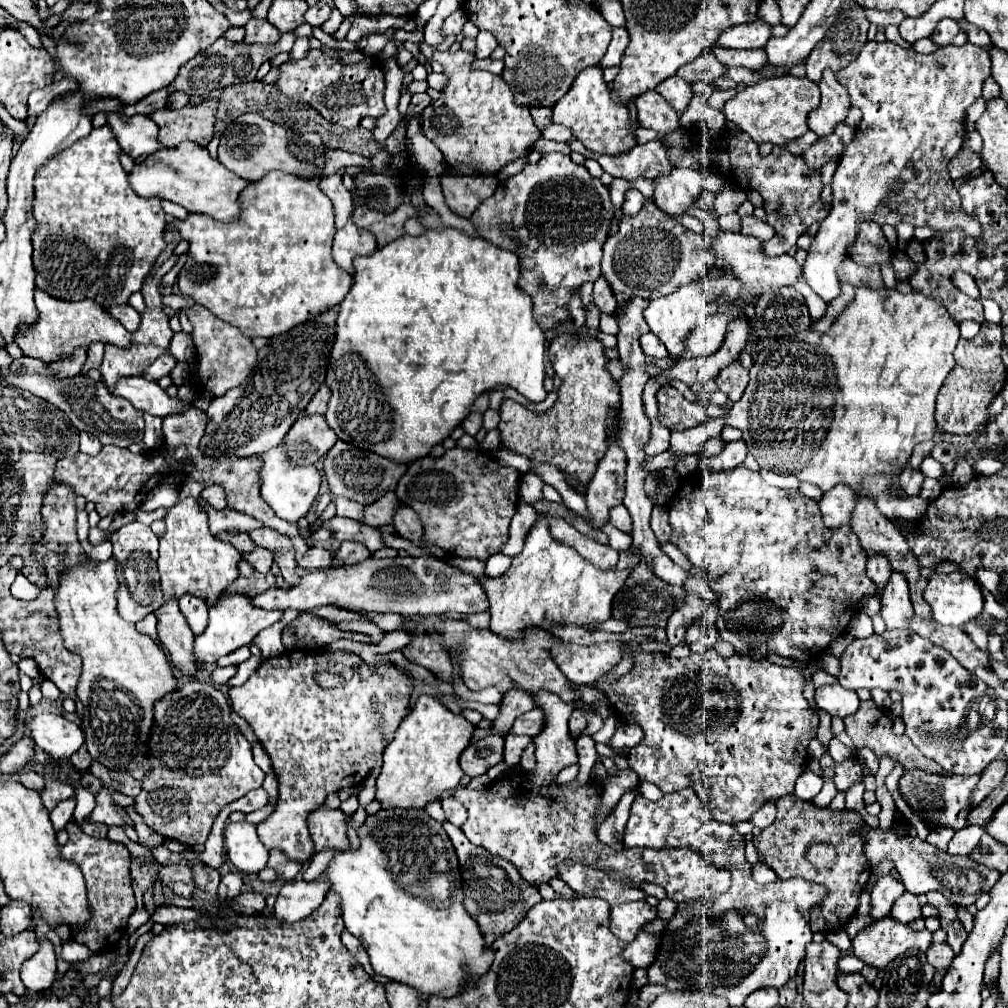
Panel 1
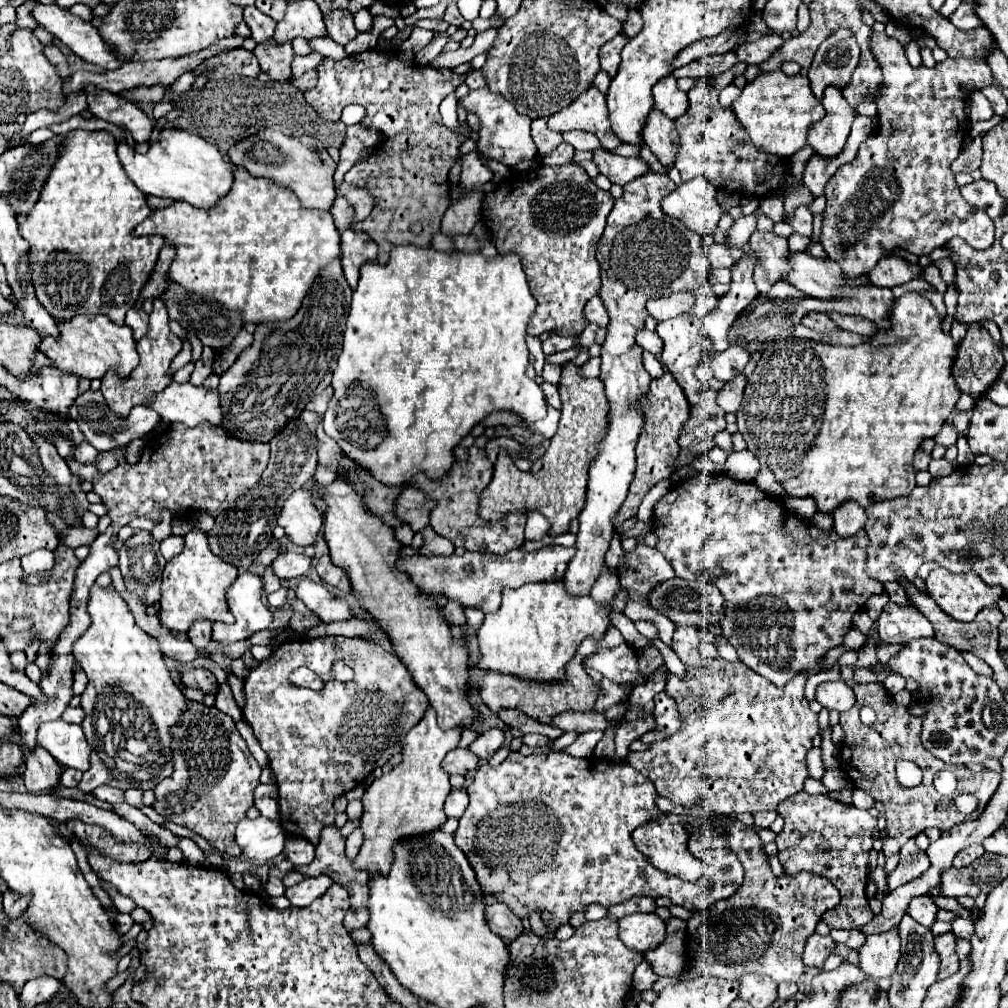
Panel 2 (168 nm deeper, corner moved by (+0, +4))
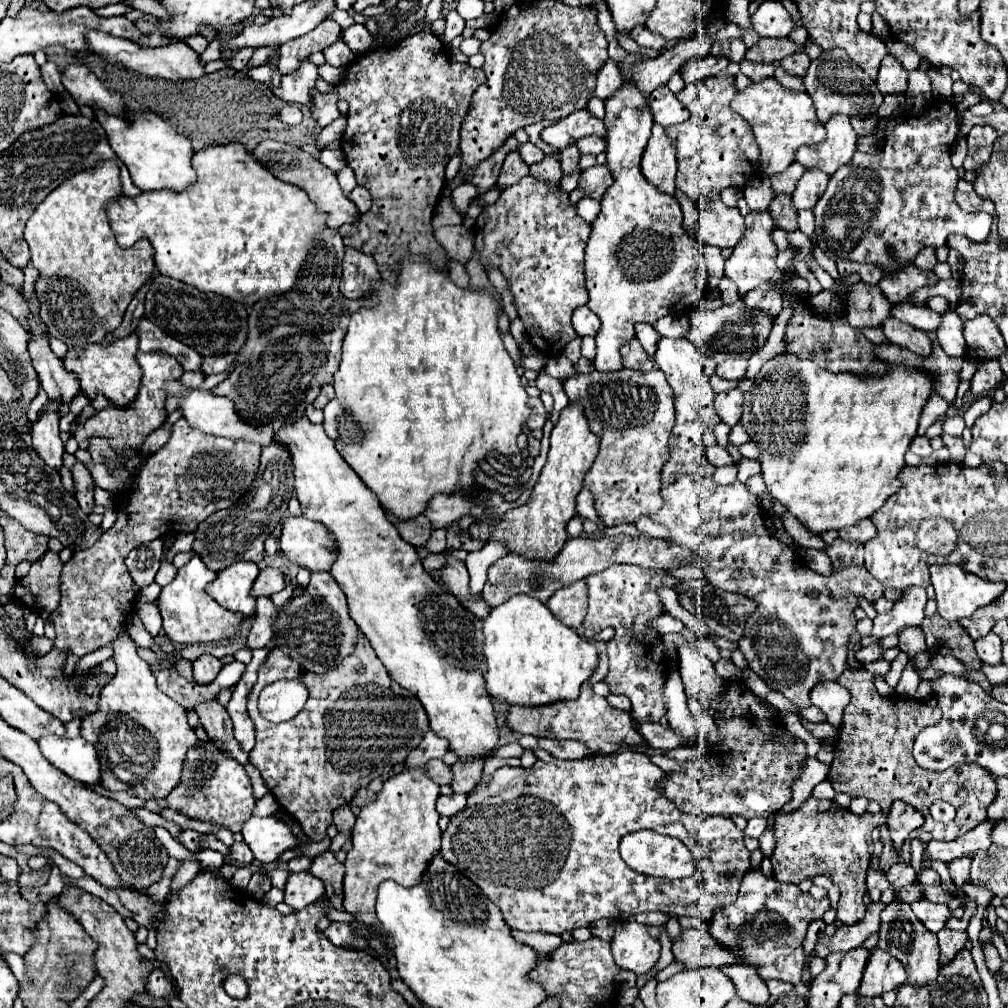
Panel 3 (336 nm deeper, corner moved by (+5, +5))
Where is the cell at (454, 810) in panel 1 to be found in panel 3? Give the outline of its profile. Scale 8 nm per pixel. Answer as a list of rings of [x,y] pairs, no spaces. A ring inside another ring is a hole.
[[[465,794],[439,796],[439,798],[437,798],[437,812],[439,812],[441,816],[451,818],[453,814],[457,814],[459,810],[465,808],[465,802],[467,802],[467,796],[465,796]]]

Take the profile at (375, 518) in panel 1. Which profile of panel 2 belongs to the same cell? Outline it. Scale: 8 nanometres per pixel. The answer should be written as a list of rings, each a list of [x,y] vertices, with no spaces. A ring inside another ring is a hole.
[[[404,487],[394,503],[394,515],[396,519],[412,525],[414,533],[418,533],[428,525],[428,515],[432,507],[434,507],[434,501],[424,499],[422,491],[414,487]]]

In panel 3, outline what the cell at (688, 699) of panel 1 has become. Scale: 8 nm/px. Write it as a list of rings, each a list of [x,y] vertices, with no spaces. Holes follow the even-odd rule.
[[[729,682],[727,692],[719,696],[717,700],[711,702],[713,708],[717,708],[715,716],[715,726],[719,730],[717,738],[717,752],[683,764],[683,774],[665,774],[665,780],[661,782],[665,796],[683,812],[697,814],[697,816],[709,816],[709,814],[719,814],[719,816],[743,816],[743,818],[771,818],[779,808],[783,808],[791,800],[791,786],[795,778],[801,772],[801,762],[807,756],[805,752],[805,742],[795,738],[795,744],[783,746],[781,734],[783,728],[777,720],[777,714],[771,710],[771,706],[757,698],[743,682]]]

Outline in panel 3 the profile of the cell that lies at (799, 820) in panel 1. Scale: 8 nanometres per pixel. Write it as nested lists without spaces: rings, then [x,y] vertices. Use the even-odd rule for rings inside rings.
[[[809,798],[801,808],[791,814],[775,816],[775,840],[777,848],[771,856],[773,878],[787,884],[799,884],[801,880],[827,876],[841,890],[837,918],[843,924],[857,924],[865,916],[863,896],[867,892],[865,880],[869,868],[867,836],[885,822],[883,814],[855,816],[849,810],[839,808],[833,800]]]

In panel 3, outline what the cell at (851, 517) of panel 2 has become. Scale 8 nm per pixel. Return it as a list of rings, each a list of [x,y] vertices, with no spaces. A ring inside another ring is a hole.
[[[863,520],[861,524],[855,524],[851,528],[843,528],[839,532],[839,536],[843,540],[855,540],[855,542],[863,542],[863,544],[869,542],[869,540],[873,540],[875,534],[877,534],[877,528],[873,526],[871,520]]]

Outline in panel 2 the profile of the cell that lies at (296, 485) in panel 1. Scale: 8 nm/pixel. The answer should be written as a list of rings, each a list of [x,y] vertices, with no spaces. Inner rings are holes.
[[[308,485],[296,489],[290,497],[286,497],[278,513],[278,525],[286,531],[292,543],[302,547],[314,543],[322,527],[322,515],[314,507],[314,497]]]

